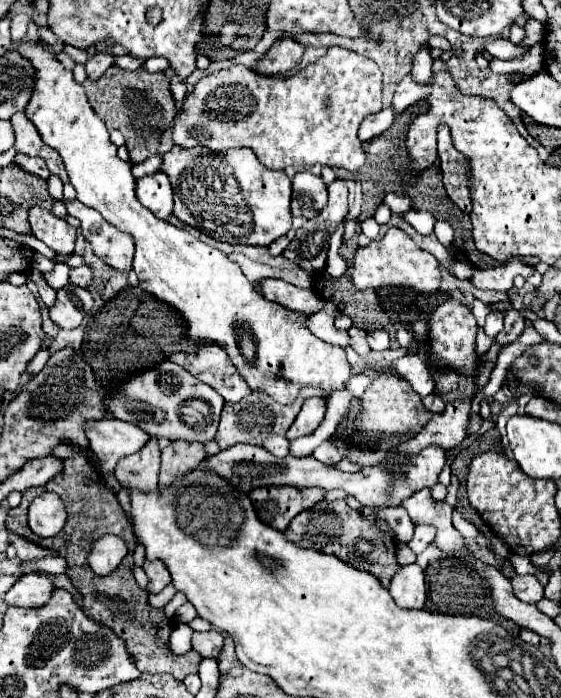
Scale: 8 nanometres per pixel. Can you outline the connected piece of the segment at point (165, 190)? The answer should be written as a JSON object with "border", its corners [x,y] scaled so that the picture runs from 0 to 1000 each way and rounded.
{"border":[[[273,248],[244,256],[241,279],[251,294],[269,299],[283,314],[298,314],[308,299],[308,274],[294,248]]]}

